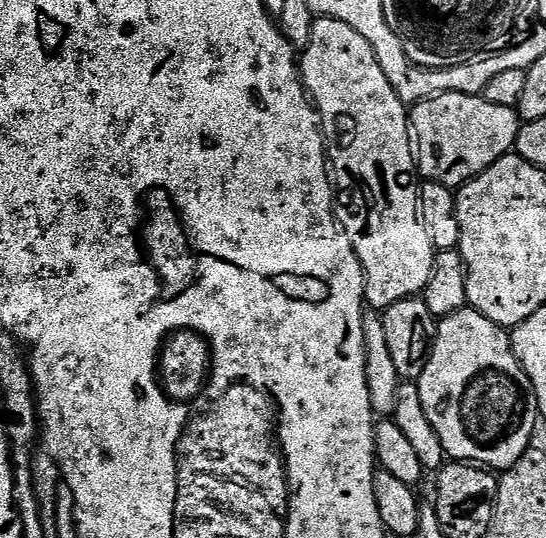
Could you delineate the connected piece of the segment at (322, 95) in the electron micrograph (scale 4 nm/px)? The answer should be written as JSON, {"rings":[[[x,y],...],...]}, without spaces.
{"rings":[[[318,16],[314,20],[309,46],[303,50],[303,77],[324,120],[333,121],[337,146],[331,149],[332,164],[336,168],[338,165],[357,184],[357,197],[365,212],[365,225],[359,226],[355,232],[353,246],[357,248],[361,266],[365,268],[365,300],[368,308],[384,311],[403,299],[424,294],[433,274],[435,250],[423,220],[423,185],[419,180],[419,161],[411,136],[410,110],[388,81],[371,43],[338,18]]]}

